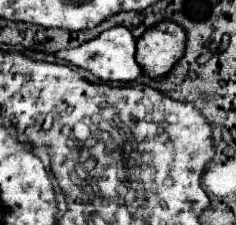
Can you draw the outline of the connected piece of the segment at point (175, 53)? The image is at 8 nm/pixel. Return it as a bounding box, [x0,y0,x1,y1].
[137,22,185,78]

